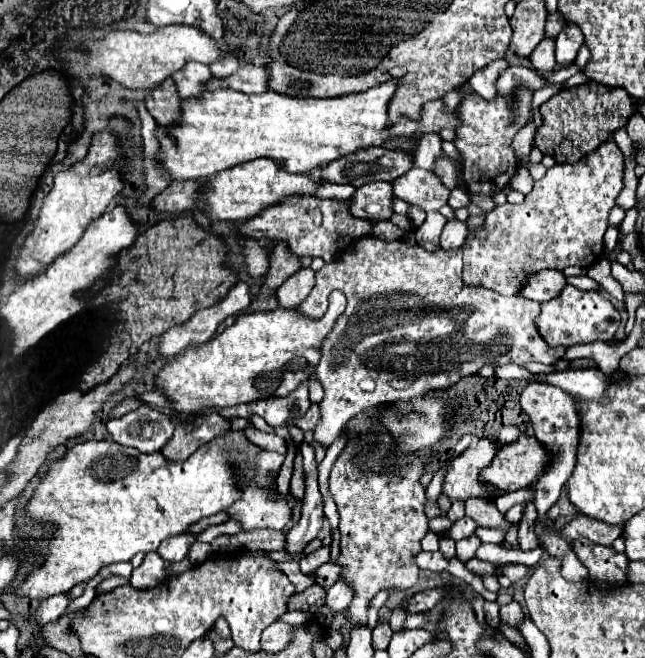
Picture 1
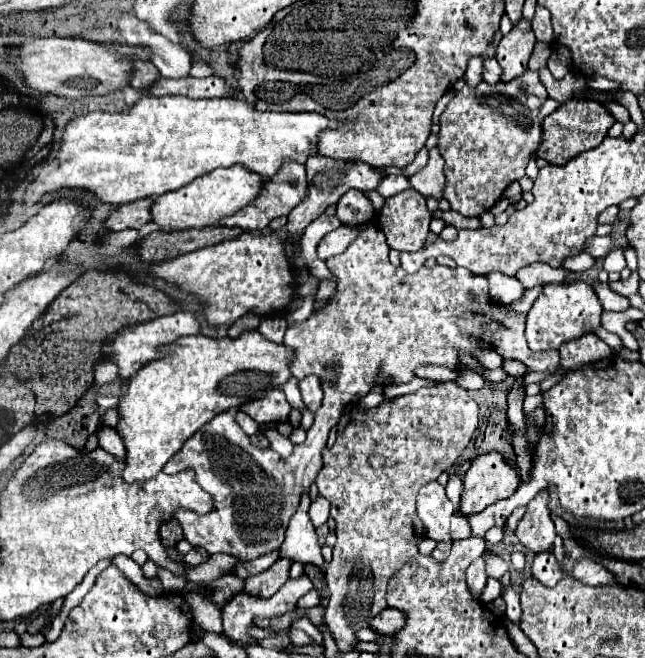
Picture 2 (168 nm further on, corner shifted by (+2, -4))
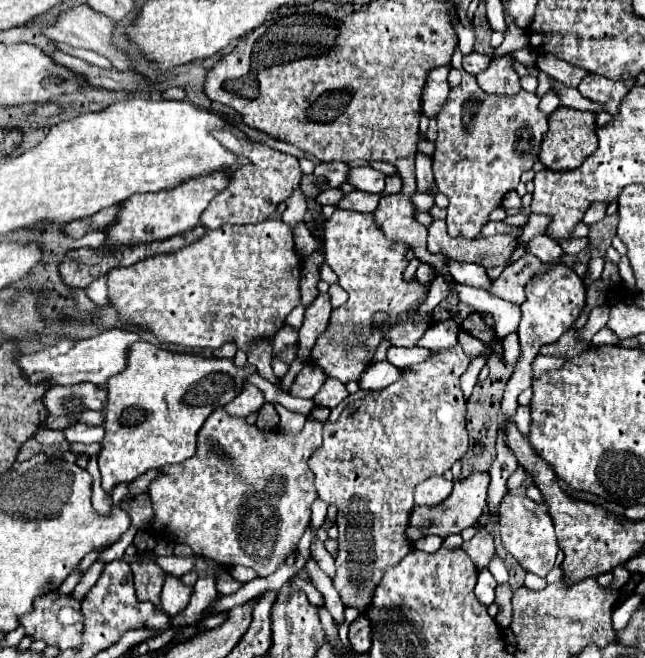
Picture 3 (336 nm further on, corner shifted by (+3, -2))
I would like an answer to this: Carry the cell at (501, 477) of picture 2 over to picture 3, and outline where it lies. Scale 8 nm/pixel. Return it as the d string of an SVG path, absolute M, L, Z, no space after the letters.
M474 472L466 480L454 482L452 496L448 496L444 502L436 506L414 506L412 514L408 518L408 528L406 528L406 538L410 544L414 544L420 538L426 538L430 534L436 534L440 538L446 538L450 534L458 534L464 528L470 528L478 522L482 516L482 510L486 508L486 492L488 492L488 474Z

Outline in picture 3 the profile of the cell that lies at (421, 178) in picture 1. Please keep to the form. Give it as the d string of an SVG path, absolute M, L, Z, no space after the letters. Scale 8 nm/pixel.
M370 166L352 168L348 172L348 180L356 190L368 192L368 194L382 194L384 192L384 174L378 170L372 170Z

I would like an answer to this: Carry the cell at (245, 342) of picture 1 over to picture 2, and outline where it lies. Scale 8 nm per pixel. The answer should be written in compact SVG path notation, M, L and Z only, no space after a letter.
M247 330L239 338L209 338L209 336L183 336L177 344L163 348L163 358L149 362L135 376L129 378L127 394L123 394L119 402L119 424L117 430L127 446L127 468L123 470L125 482L145 482L161 472L167 460L181 450L183 442L193 436L205 422L215 418L217 414L239 408L245 402L259 400L267 396L271 390L281 388L289 378L289 364L295 358L295 350L285 344L277 344L267 340L257 330Z

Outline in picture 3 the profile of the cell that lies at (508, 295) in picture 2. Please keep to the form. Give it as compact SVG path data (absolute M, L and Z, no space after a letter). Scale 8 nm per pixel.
M448 260L448 272L454 278L454 282L458 282L458 284L466 284L466 286L474 286L474 288L484 288L484 290L488 290L490 284L492 284L492 280L488 278L486 270L480 264Z

